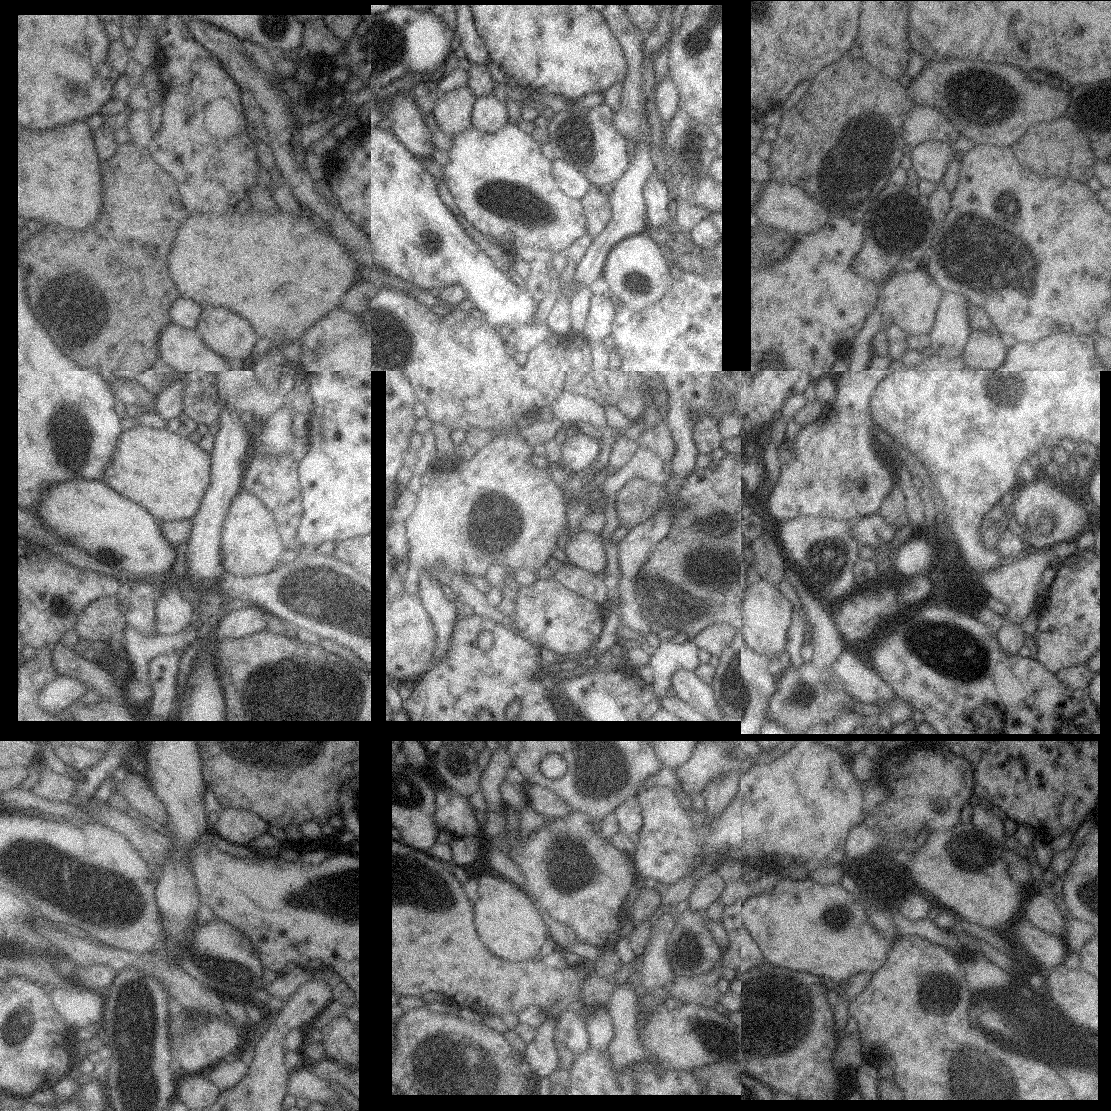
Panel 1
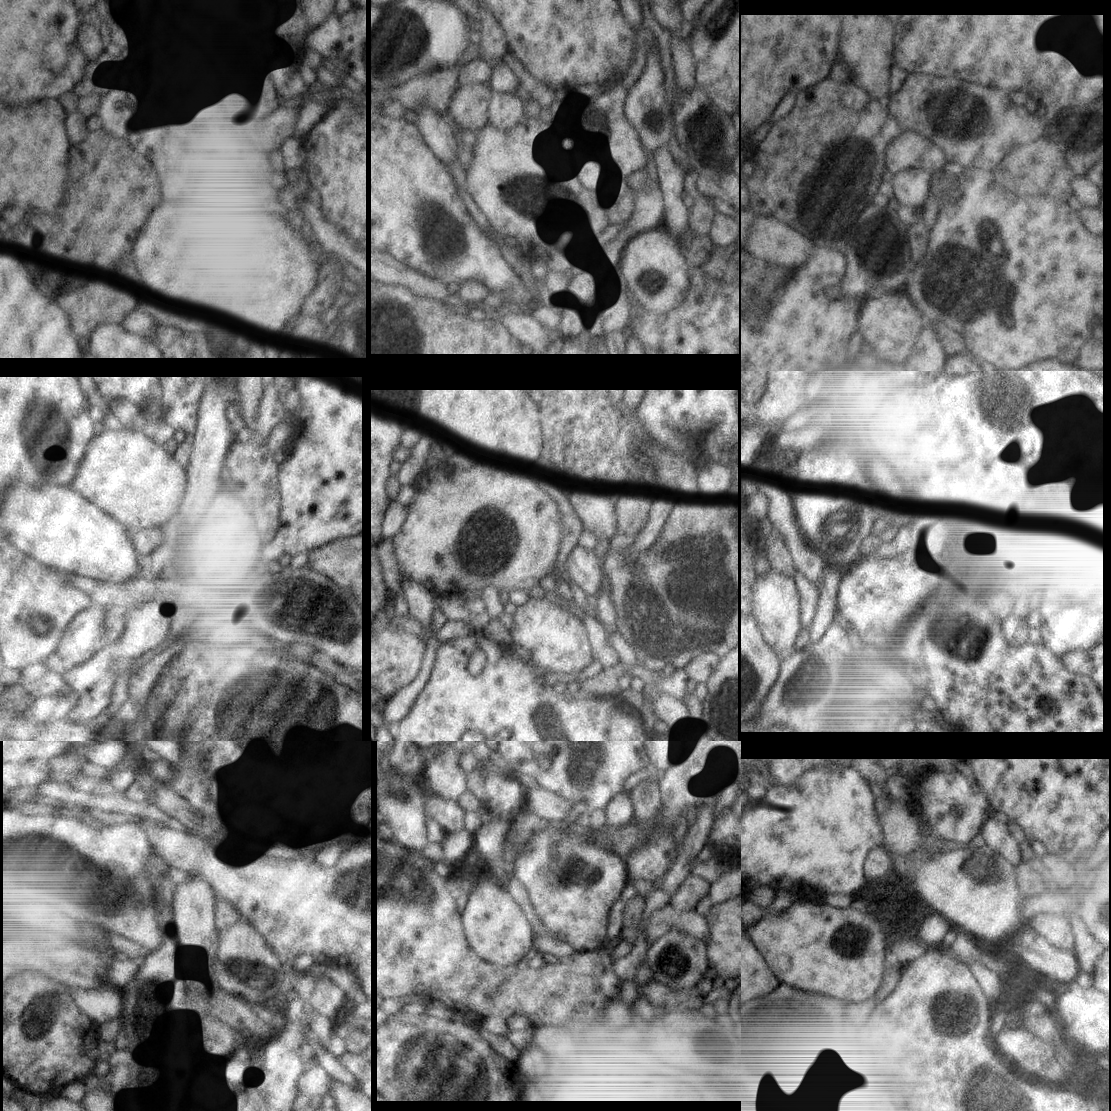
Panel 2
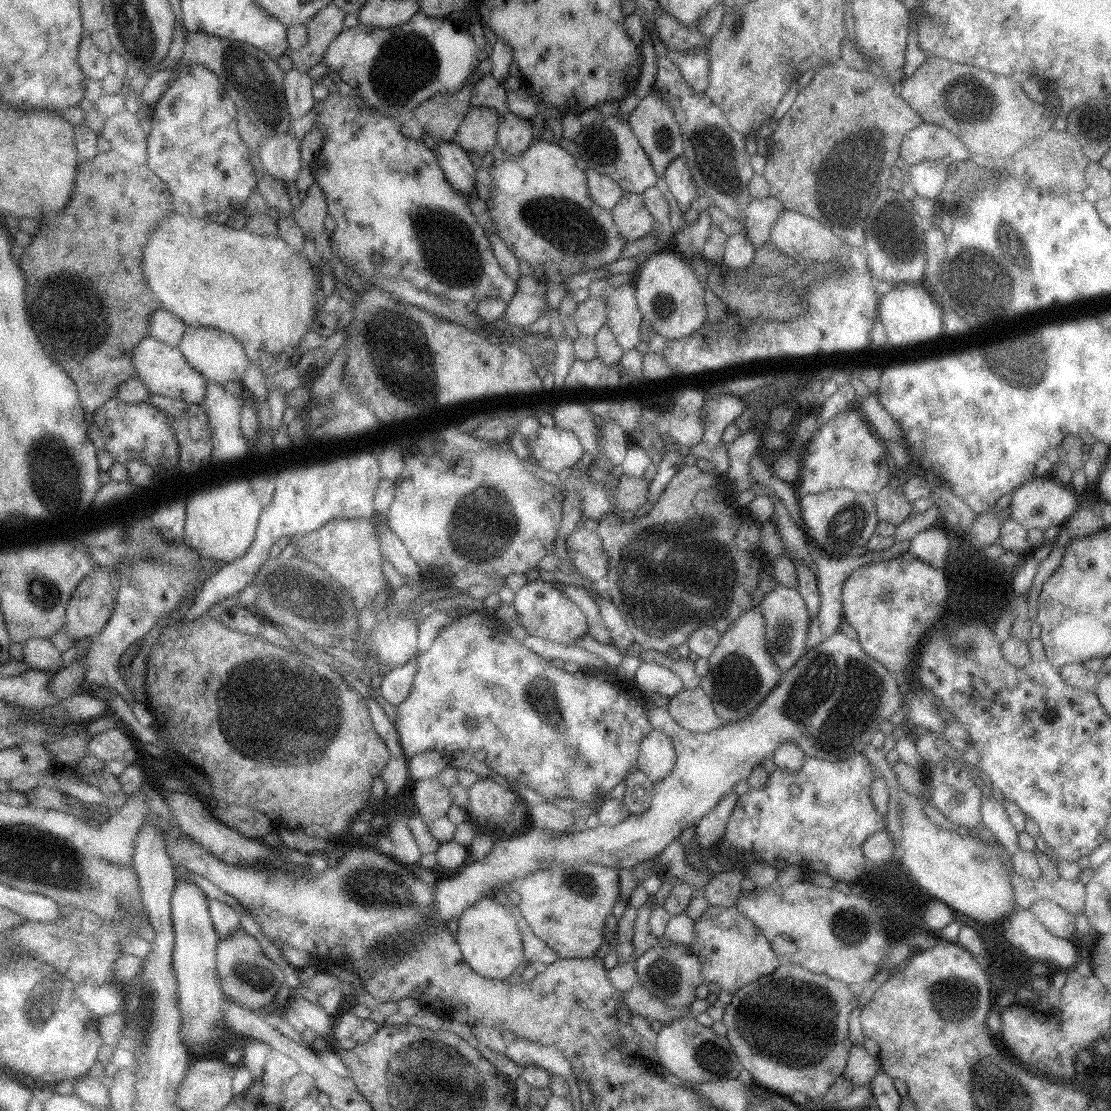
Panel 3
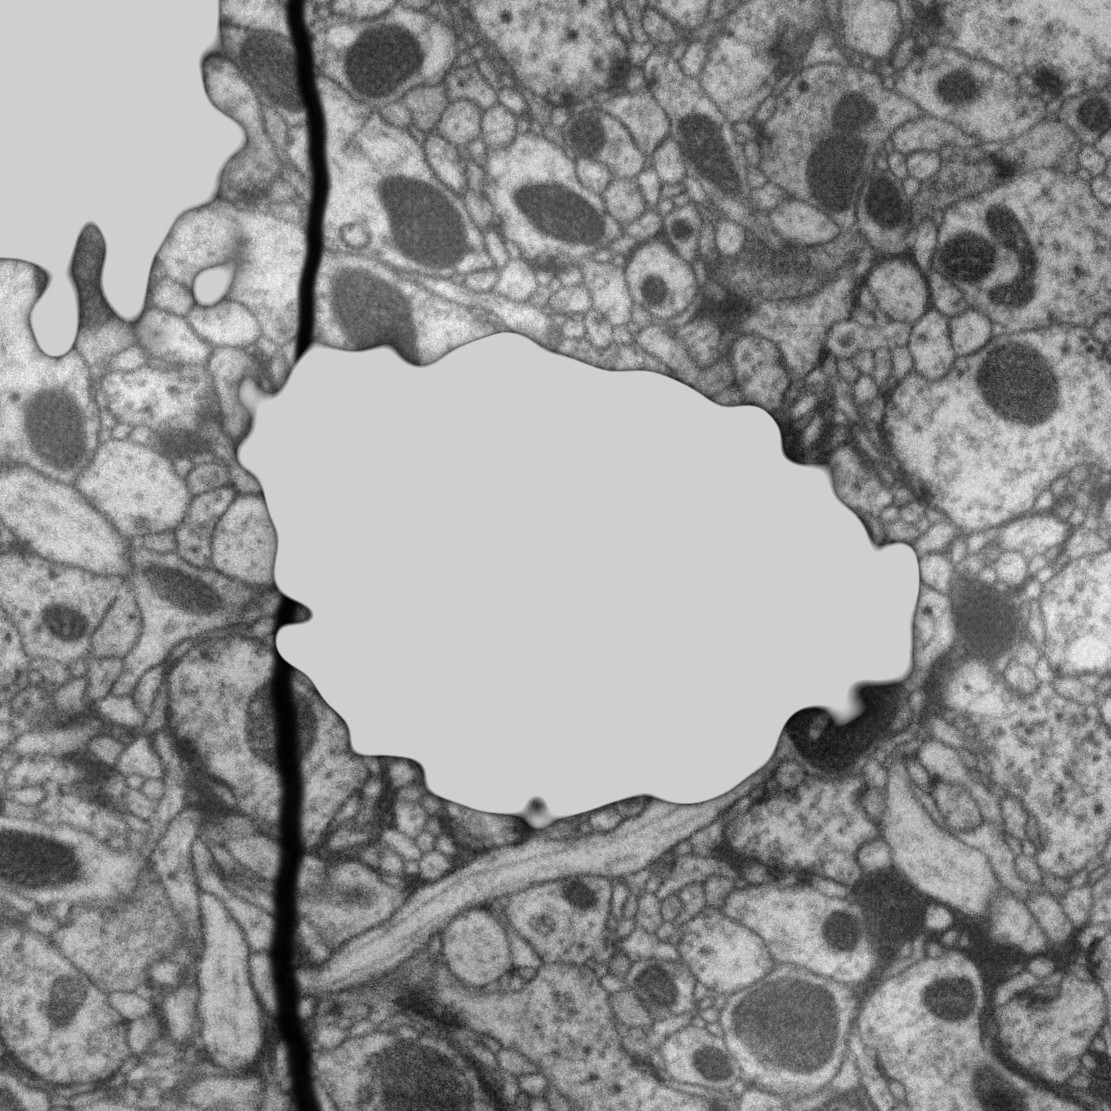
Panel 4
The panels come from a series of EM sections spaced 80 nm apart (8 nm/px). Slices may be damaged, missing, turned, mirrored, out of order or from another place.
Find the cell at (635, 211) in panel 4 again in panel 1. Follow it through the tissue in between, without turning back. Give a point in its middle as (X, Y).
(597, 207)

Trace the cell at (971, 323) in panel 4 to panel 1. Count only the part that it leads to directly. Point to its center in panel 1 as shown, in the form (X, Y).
(985, 352)

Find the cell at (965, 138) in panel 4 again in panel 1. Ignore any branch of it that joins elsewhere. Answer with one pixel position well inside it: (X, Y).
(922, 124)

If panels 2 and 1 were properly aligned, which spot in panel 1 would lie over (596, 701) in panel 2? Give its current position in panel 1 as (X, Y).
(611, 674)

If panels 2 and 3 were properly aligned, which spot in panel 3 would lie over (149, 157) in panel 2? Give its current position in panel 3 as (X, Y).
(161, 176)

